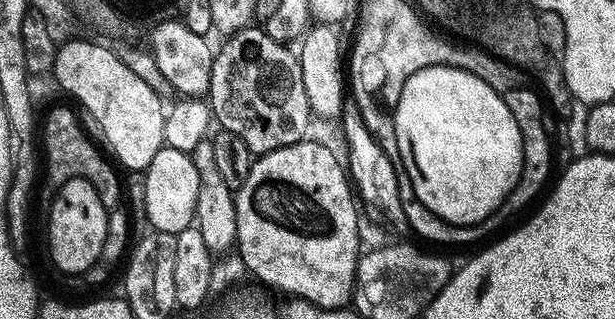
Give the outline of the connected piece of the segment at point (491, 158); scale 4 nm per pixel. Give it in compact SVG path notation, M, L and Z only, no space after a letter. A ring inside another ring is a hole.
M451 66L423 67L403 83L403 95L399 95L399 103L395 111L395 139L399 139L399 151L396 156L403 159L403 164L407 167L407 175L411 175L411 187L415 200L423 203L423 207L427 207L435 215L450 221L453 225L477 225L498 212L516 187L523 167L523 143L519 135L519 126L515 124L504 96L489 87L483 79L477 78L475 74L466 70L453 69Z

